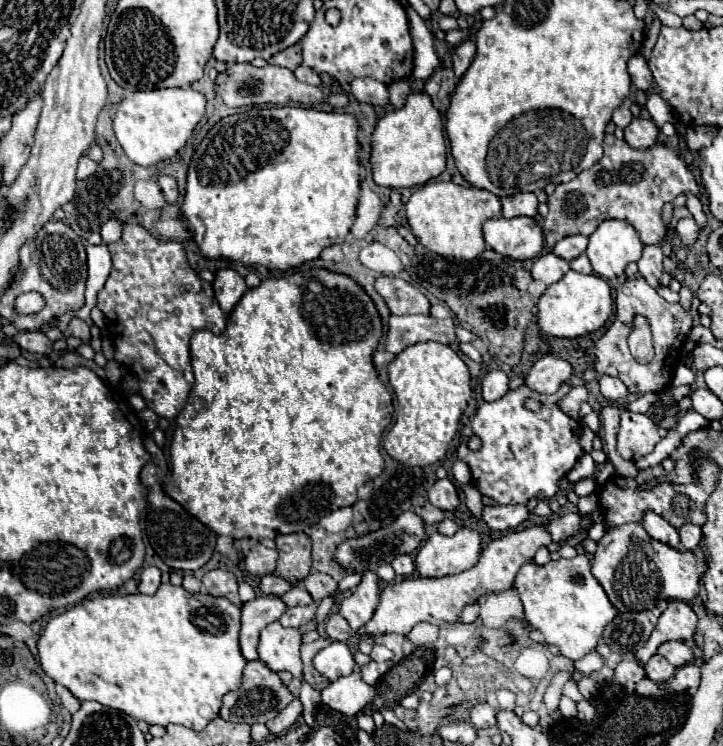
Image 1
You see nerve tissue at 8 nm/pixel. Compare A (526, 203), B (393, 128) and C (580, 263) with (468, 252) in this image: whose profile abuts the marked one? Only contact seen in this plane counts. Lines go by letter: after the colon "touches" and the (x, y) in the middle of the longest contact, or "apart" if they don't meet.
A: touches (501, 207)
B: touches (425, 183)
C: apart

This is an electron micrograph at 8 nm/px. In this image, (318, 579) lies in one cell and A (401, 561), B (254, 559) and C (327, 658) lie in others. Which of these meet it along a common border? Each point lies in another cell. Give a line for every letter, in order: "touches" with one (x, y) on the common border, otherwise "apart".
A: apart
B: apart
C: apart

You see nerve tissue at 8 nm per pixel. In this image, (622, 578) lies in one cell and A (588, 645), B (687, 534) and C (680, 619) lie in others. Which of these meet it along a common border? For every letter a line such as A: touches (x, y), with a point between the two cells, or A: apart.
A: touches (601, 586)
B: touches (690, 550)
C: touches (682, 600)

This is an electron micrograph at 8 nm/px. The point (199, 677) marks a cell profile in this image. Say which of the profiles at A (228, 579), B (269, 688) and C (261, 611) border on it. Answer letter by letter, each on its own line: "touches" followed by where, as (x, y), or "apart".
A: touches (220, 596)
B: touches (233, 690)
C: touches (238, 634)

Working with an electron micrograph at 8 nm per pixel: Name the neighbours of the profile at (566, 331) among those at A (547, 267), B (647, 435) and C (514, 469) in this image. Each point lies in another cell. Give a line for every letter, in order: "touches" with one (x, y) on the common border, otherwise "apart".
A: touches (561, 278)
B: apart
C: apart

